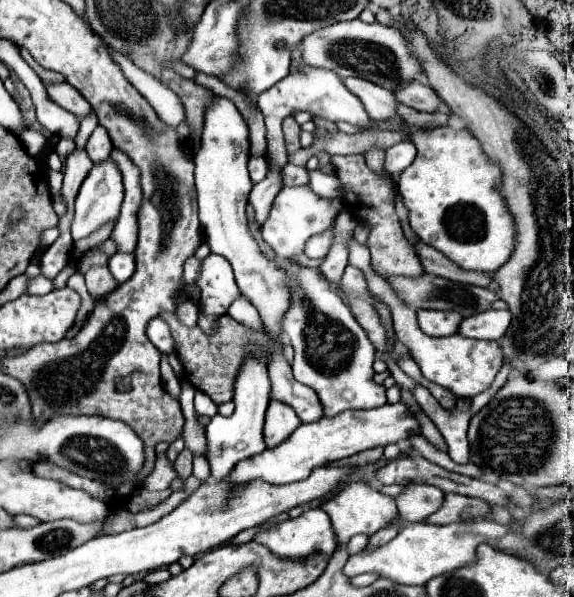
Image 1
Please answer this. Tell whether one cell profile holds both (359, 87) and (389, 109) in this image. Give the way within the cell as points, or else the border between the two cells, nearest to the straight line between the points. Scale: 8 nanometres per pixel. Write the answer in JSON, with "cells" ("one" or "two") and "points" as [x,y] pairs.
{"cells":"one","points":[[374,102]]}

